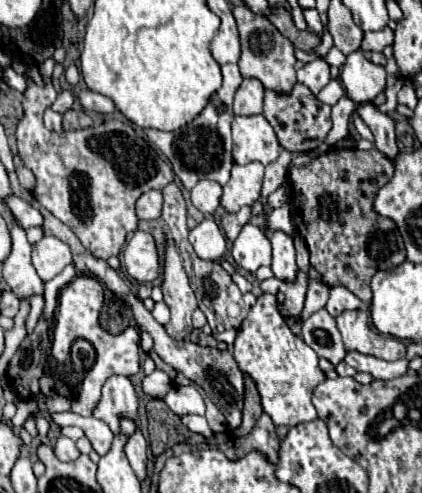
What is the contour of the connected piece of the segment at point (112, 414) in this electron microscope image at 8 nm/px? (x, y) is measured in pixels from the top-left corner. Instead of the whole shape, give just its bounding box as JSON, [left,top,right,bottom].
[92,376,138,434]

